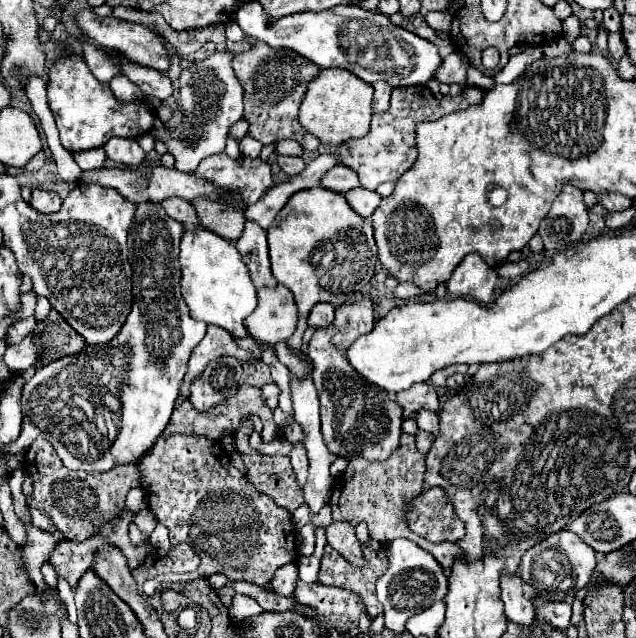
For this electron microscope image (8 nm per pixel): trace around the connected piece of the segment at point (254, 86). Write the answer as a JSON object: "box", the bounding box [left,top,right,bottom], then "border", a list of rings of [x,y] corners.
{"box":[233,42,321,152],"border":[[[255,42],[247,52],[237,54],[233,58],[233,70],[245,90],[243,116],[249,120],[249,134],[255,140],[263,144],[271,144],[285,138],[293,138],[305,150],[317,152],[321,142],[301,126],[299,116],[297,116],[307,84],[319,74],[319,68],[315,68],[315,64],[311,64],[309,60],[303,60],[297,52],[275,50],[275,48],[271,50],[267,48],[267,44]]]}

